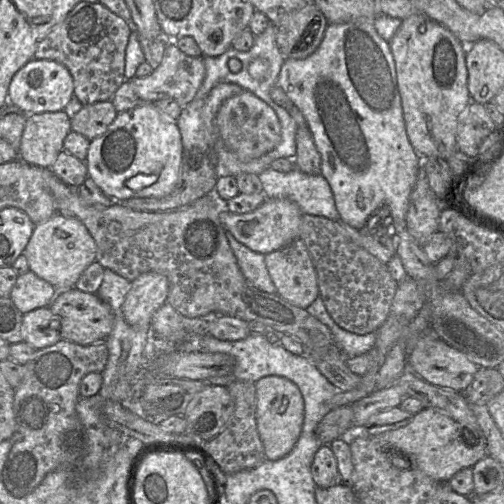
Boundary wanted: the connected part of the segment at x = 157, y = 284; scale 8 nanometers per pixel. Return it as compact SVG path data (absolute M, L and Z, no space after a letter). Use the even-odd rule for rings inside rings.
M147 272L132 281L122 305L125 321L133 327L151 329L154 313L167 302L169 282L166 276Z

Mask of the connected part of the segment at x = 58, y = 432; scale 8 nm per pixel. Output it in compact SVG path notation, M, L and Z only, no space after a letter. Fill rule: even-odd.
M61 339L59 342L52 346L48 346L42 349L37 349L34 357L28 361L24 366L24 376L20 384L15 387L13 409L16 418L16 431L21 434L21 440L17 441L11 447L11 450L7 456L7 459L2 470L2 480L6 489L15 497L23 497L29 494L35 489L43 478L49 473L58 468L76 468L81 463L82 459L86 455L86 430L78 418L76 412L76 404L80 398L80 382L84 376L91 372L102 372L108 361L108 348L105 341L97 342L91 345L79 345L68 340Z

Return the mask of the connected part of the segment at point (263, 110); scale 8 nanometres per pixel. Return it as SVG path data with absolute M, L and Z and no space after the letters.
M247 90L223 102L216 116L216 124L226 147L242 161L262 157L281 141L281 123L276 112Z

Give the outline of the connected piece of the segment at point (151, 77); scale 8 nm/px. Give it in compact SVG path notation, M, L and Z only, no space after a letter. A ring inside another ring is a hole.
M168 42L162 62L144 78L129 79L135 92L143 102L157 102L164 98L173 98L183 108L197 94L206 75L204 56L189 56L182 52L174 42Z

